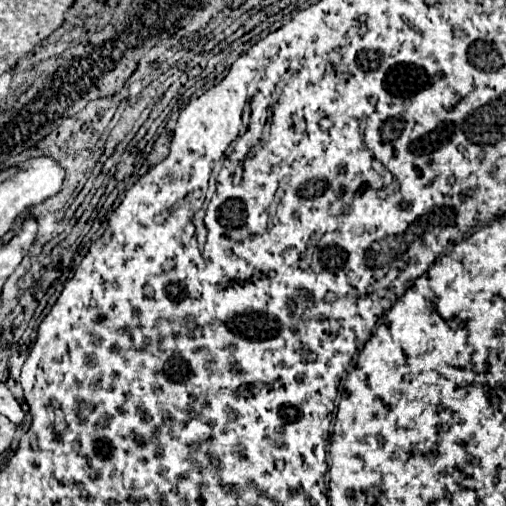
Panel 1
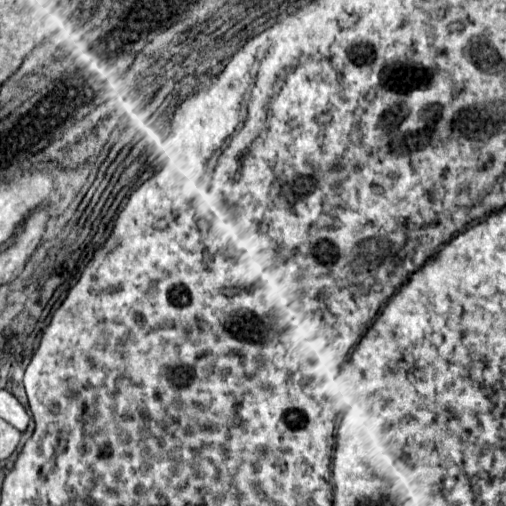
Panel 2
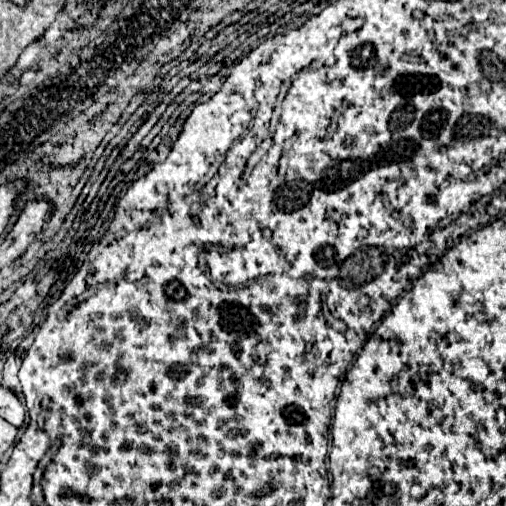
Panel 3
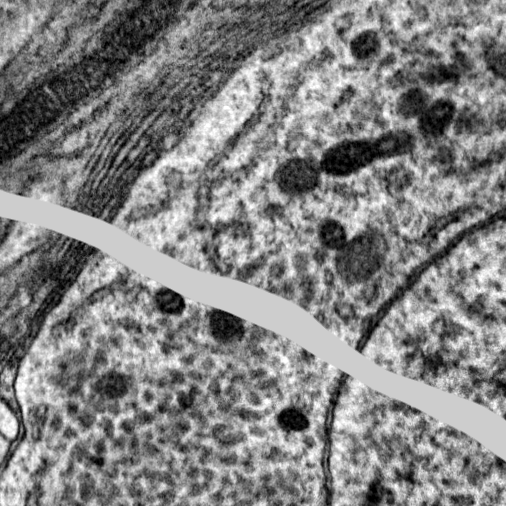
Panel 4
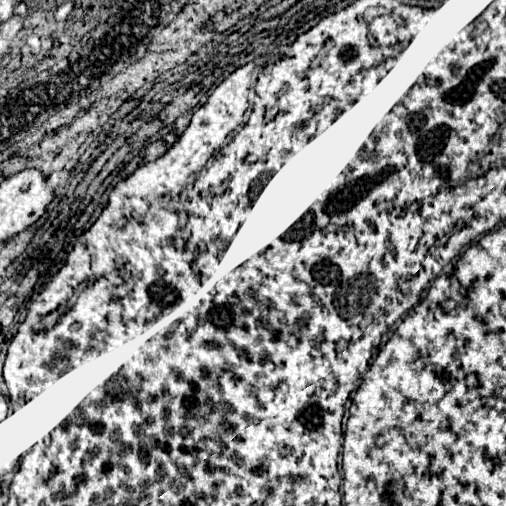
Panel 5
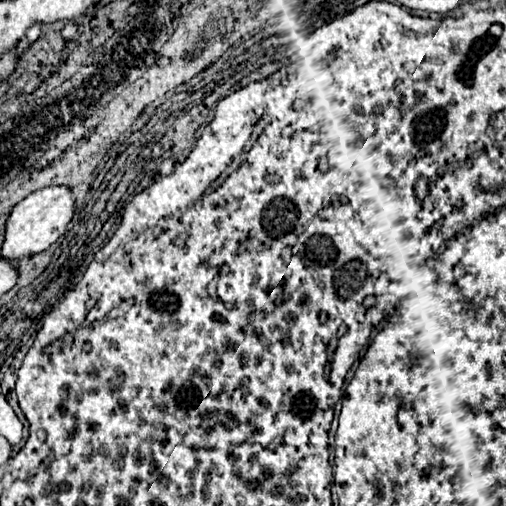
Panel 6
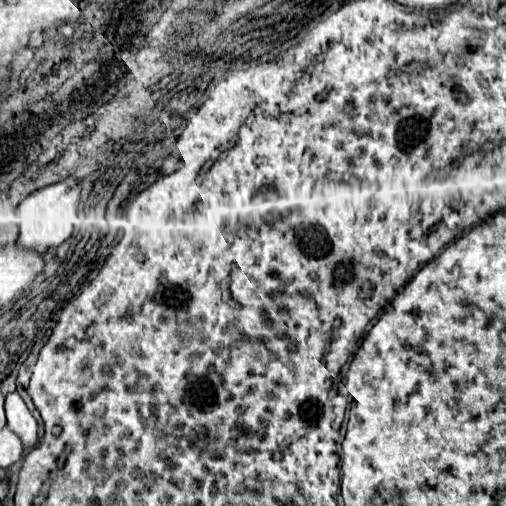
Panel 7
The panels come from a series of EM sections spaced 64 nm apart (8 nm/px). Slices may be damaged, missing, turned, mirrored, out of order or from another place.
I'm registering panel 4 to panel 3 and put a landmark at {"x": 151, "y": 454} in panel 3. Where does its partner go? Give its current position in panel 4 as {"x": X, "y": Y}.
{"x": 146, "y": 465}

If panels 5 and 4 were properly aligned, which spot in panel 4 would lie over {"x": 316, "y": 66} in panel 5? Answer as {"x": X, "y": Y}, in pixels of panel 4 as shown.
{"x": 330, "y": 57}

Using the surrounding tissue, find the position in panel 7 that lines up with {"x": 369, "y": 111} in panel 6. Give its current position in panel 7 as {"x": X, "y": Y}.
{"x": 362, "y": 103}

